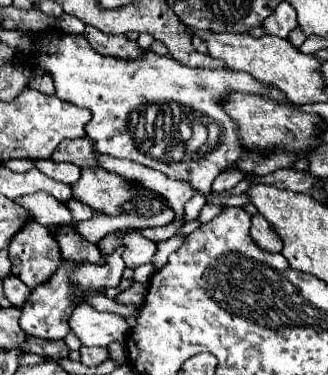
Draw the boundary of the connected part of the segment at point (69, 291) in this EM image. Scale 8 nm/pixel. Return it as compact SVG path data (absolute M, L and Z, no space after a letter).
M119 246L115 252L111 254L103 254L103 264L93 264L93 262L69 262L63 260L61 266L53 272L53 276L43 282L41 286L33 288L29 302L21 308L21 328L31 334L31 336L39 336L39 338L53 338L59 340L63 336L67 336L69 326L67 326L67 318L75 308L77 298L81 298L81 294L85 294L87 290L97 290L97 288L111 288L111 286L119 286L121 276L125 270L125 262L123 262L123 246Z

